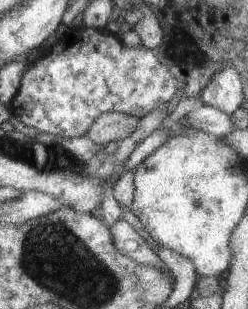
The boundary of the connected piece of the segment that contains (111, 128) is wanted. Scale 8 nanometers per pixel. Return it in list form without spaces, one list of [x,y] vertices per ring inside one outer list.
[[[120,112],[104,113],[91,123],[85,135],[95,144],[104,147],[110,141],[119,143],[137,130],[140,119],[142,118]]]

